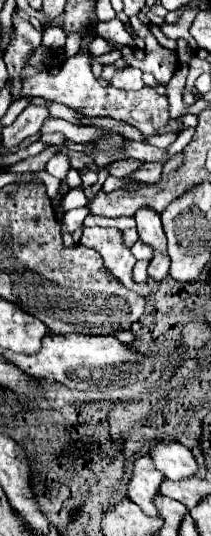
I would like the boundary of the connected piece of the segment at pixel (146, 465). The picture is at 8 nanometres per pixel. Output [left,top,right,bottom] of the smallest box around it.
[128,456,164,518]

